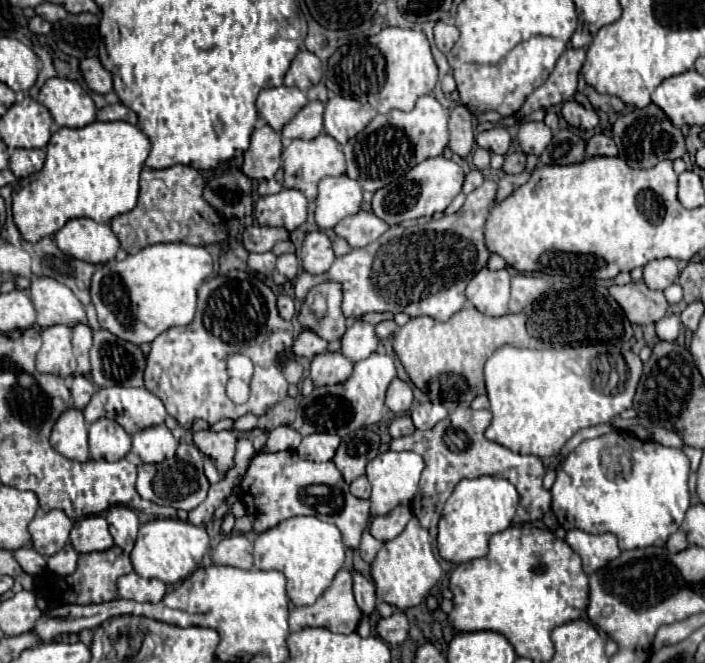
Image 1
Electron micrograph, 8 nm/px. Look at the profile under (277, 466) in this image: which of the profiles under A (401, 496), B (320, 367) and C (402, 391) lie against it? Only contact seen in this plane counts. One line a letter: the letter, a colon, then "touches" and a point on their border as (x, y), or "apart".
A: touches (370, 507)
B: apart
C: apart

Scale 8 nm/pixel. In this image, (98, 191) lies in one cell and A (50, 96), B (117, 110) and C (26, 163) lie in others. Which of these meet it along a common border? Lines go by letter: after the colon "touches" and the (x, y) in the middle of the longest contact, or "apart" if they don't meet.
A: touches (76, 127)
B: touches (116, 120)
C: touches (38, 170)

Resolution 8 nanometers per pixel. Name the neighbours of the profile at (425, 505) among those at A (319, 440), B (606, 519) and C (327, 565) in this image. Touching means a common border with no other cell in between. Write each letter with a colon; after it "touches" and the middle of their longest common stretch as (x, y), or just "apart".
A: apart
B: touches (551, 501)
C: apart

